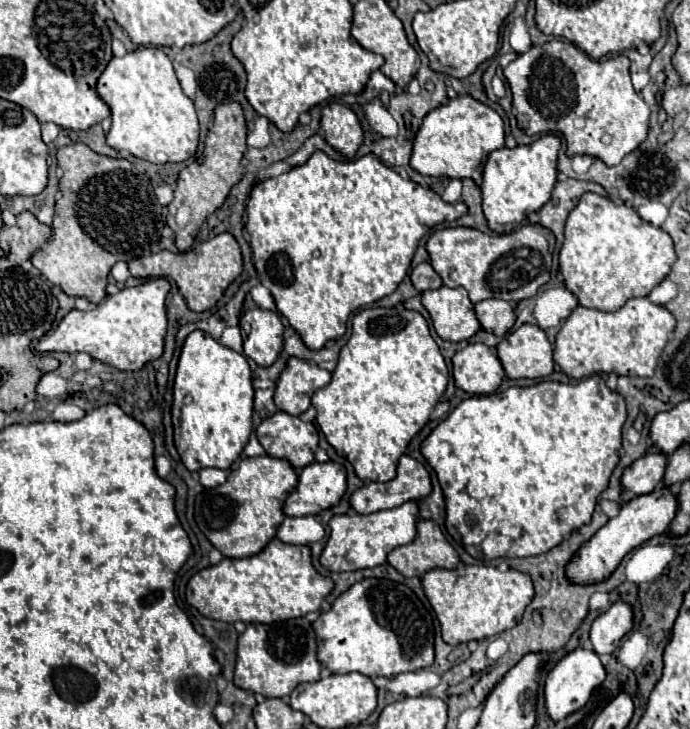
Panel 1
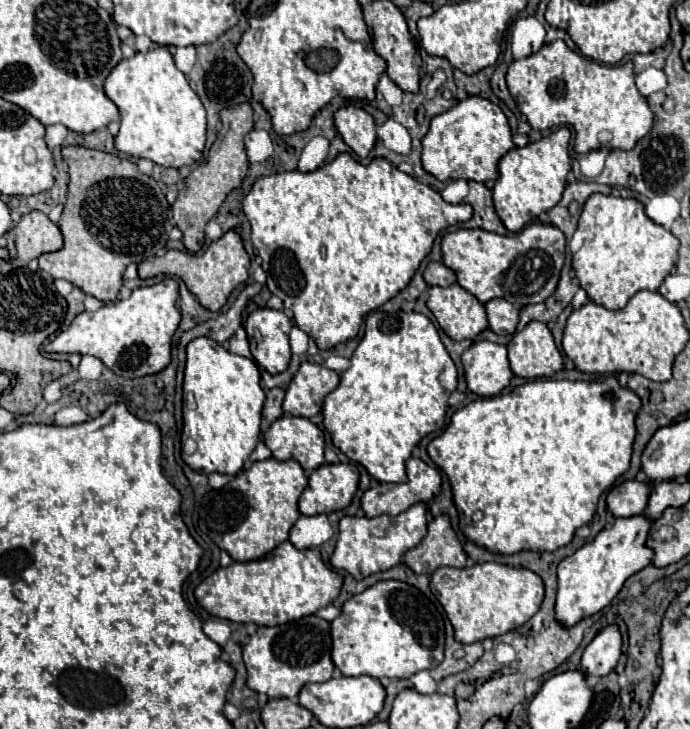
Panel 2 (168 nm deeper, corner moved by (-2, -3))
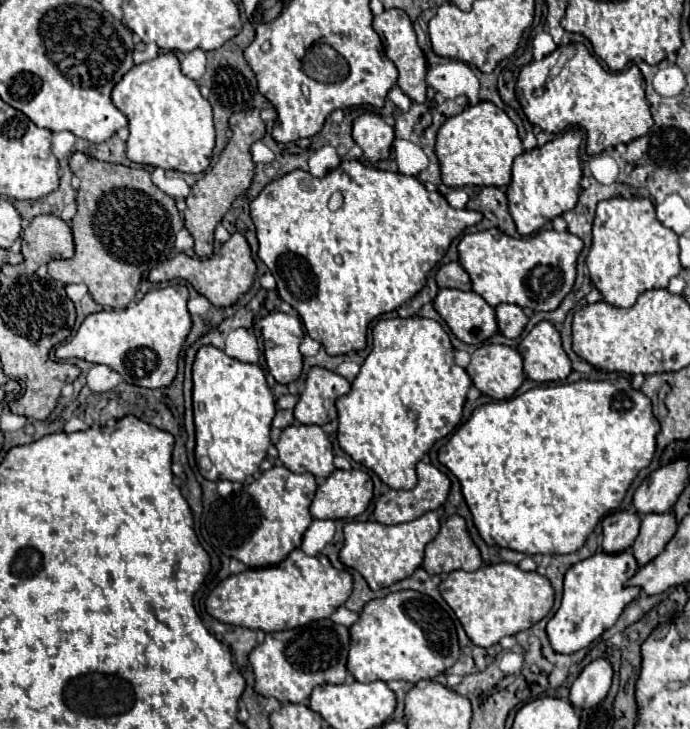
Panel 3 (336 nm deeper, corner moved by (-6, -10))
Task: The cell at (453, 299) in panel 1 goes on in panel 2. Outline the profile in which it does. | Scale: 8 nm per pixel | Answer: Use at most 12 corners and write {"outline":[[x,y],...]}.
{"outline":[[430,287],[428,309],[450,339],[488,327],[484,305],[462,287]]}

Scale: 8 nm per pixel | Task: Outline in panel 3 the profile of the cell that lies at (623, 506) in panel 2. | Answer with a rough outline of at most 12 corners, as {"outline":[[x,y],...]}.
{"outline":[[636,512],[602,520],[602,552],[628,550],[640,528]]}

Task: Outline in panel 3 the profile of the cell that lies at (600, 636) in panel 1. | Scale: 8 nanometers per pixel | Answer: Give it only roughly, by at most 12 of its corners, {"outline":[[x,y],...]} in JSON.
{"outline":[[602,658],[580,672],[568,700],[594,708],[612,684],[612,666]]}

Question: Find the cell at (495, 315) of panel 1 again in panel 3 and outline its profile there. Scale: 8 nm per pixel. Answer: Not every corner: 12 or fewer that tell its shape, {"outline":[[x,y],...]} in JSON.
{"outline":[[516,304],[496,308],[500,332],[518,338],[528,324],[524,310]]}

